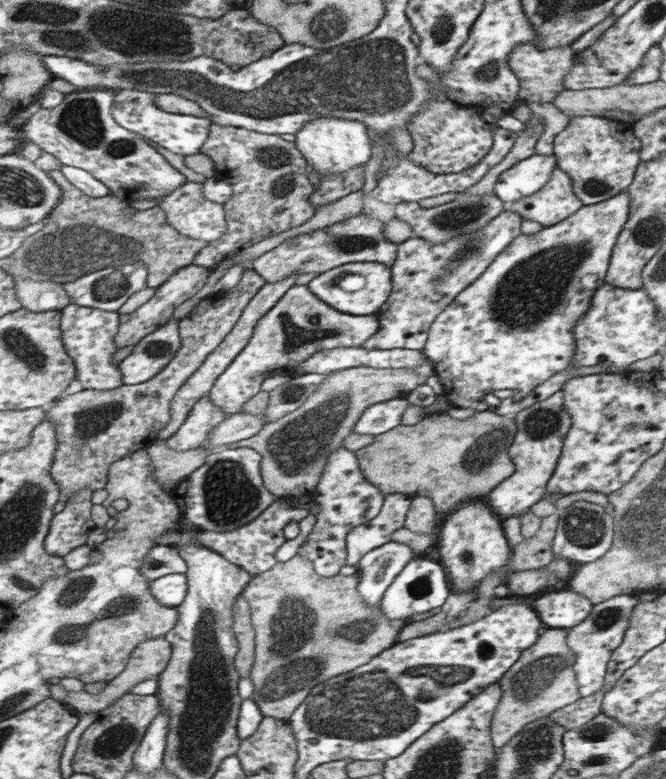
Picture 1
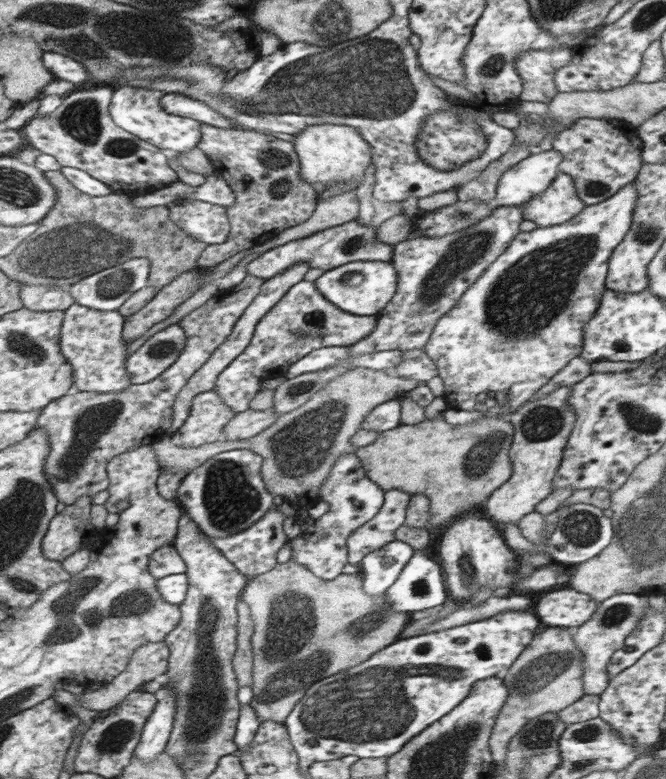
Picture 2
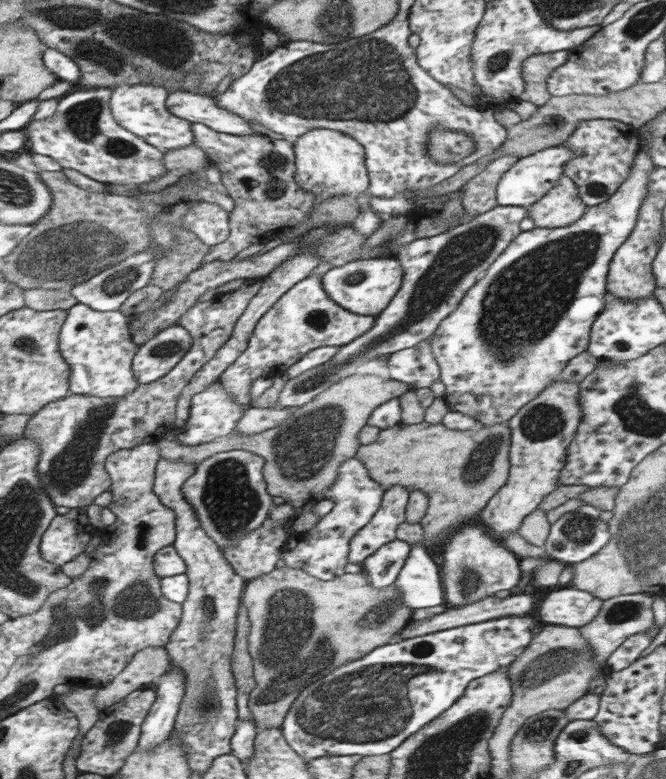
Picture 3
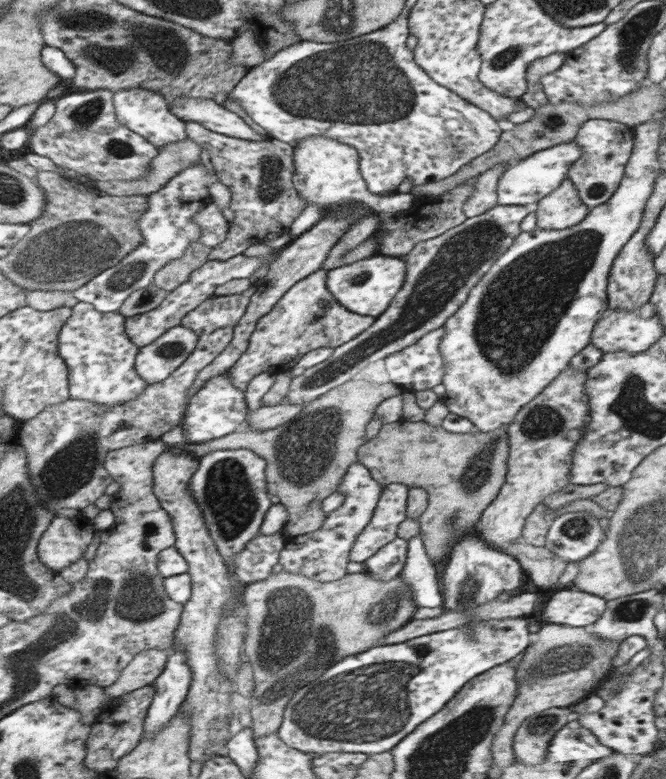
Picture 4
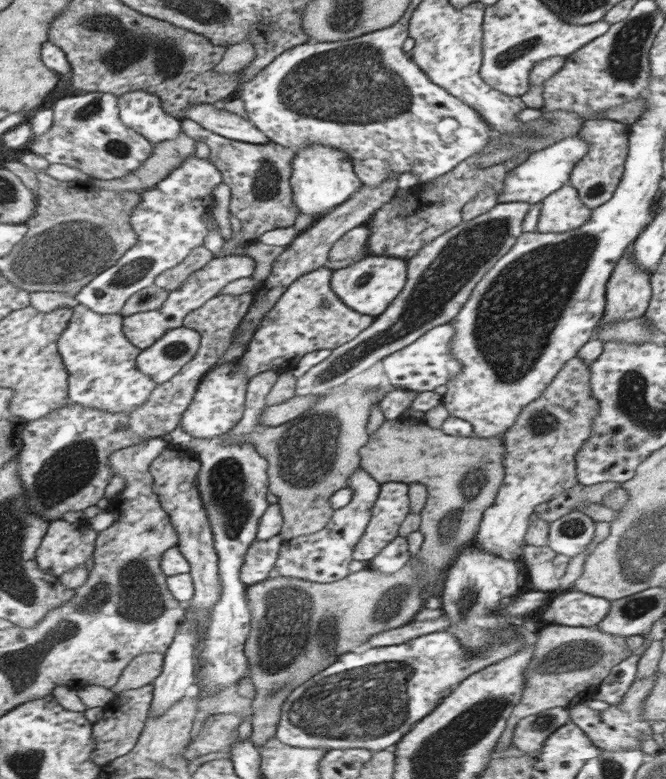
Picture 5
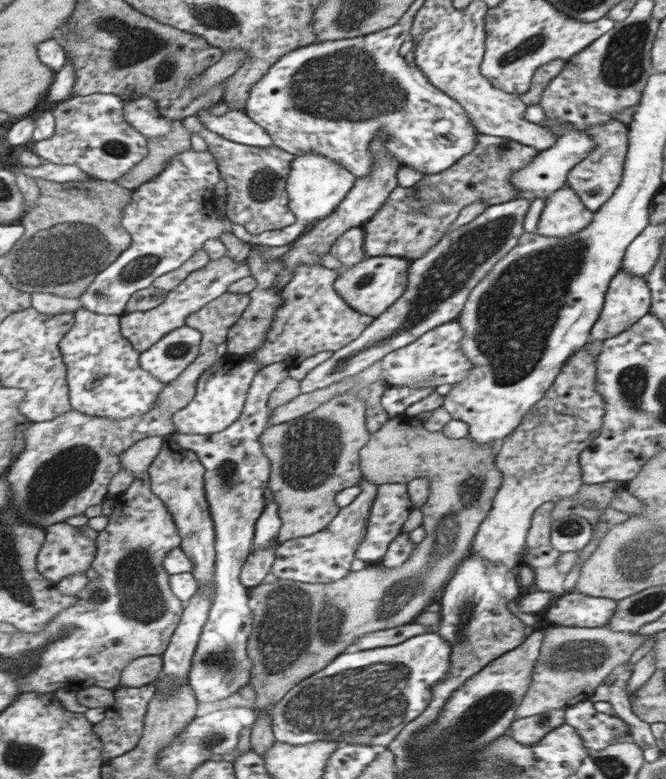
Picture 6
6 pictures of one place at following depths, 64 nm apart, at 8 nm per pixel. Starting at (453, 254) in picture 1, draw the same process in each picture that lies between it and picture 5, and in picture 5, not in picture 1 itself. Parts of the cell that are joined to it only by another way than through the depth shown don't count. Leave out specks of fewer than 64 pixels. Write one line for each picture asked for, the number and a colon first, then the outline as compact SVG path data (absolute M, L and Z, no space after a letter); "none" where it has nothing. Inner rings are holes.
2: M497 206L495 210L491 210L489 216L463 230L445 236L423 236L415 240L403 240L395 244L391 262L399 272L399 288L393 300L377 314L375 330L363 340L351 344L351 356L339 362L337 366L313 374L303 374L295 380L285 380L275 396L275 412L279 416L285 416L289 412L295 412L297 408L303 408L311 398L315 398L315 394L327 388L327 384L331 384L335 378L349 374L353 370L353 360L359 356L369 356L373 352L403 352L413 348L425 348L437 320L441 320L459 302L463 292L471 284L475 284L475 280L509 248L509 244L521 232L521 222L521 208Z
3: M495 206L439 236L415 240L413 244L403 246L395 254L395 258L403 266L403 286L389 302L389 306L379 312L379 316L375 316L373 328L351 344L341 346L339 354L327 364L291 380L281 394L281 408L303 408L305 404L311 404L319 394L333 388L337 382L351 378L357 372L357 366L361 366L363 362L391 356L393 352L403 352L405 348L415 348L417 344L433 336L439 324L453 310L457 310L467 290L485 276L495 258L499 258L507 250L507 246L521 234L521 222L529 216L529 208L531 206Z
4: M505 204L495 206L479 216L465 218L457 228L443 232L435 240L427 240L417 244L405 258L407 278L399 294L393 298L389 308L375 318L371 328L359 334L355 340L339 346L335 354L323 364L311 368L303 376L293 380L287 404L297 402L315 402L331 390L351 382L357 374L359 366L375 362L379 358L387 358L393 352L401 352L411 344L417 344L427 332L445 326L447 318L451 318L461 304L465 304L469 290L481 280L485 272L511 248L515 238L521 234L521 222L535 210L535 204Z
5: M523 202L495 204L485 214L469 222L459 222L455 228L421 248L417 256L405 260L407 284L403 292L389 304L389 308L381 316L375 318L375 322L367 330L355 336L355 340L335 350L331 358L327 358L323 364L299 378L297 396L323 398L333 390L345 388L345 382L351 376L367 370L377 360L387 358L389 354L399 352L401 348L407 348L425 332L449 324L471 296L475 284L515 246L517 238L525 232L523 220L529 210L531 204Z

